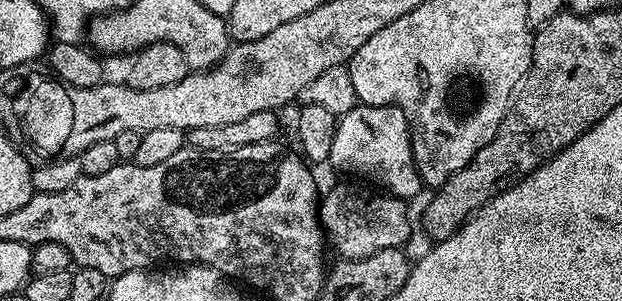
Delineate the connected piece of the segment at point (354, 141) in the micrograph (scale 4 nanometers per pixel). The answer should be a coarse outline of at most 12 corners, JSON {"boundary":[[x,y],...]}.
{"boundary":[[398,106],[340,115],[328,165],[378,174],[395,198],[423,183]]}

